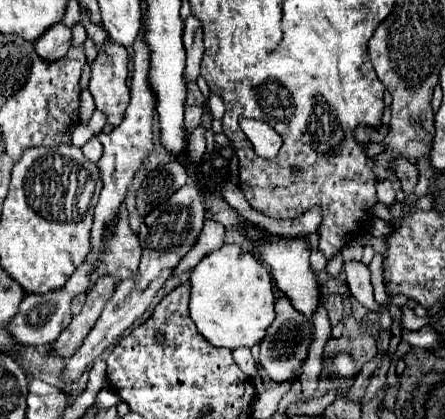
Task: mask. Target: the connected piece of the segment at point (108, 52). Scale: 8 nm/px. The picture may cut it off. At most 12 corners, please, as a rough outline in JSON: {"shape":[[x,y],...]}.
{"shape":[[107,41],[89,91],[111,127],[129,105],[129,53]]}

